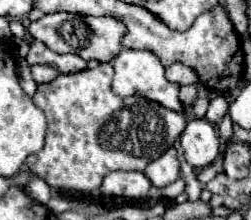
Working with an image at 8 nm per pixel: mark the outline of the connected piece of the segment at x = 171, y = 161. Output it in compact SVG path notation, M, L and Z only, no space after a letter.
M171 147L167 149L159 159L155 159L153 163L147 165L145 169L147 179L151 181L153 187L163 189L167 185L171 185L173 181L179 179L179 161L177 161L177 151Z

